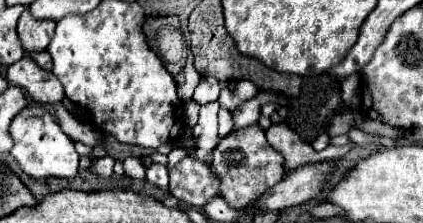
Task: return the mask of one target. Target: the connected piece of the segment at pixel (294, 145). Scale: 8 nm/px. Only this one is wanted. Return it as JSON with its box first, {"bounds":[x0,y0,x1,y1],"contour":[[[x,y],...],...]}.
{"bounds":[267,125,351,171],"contour":[[[271,125],[267,131],[267,141],[271,143],[273,149],[281,149],[283,157],[285,157],[285,169],[287,171],[295,171],[307,163],[322,162],[332,159],[341,158],[351,147],[346,144],[344,146],[328,146],[323,151],[315,151],[311,147],[311,143],[303,141],[297,133],[293,133],[287,125]]]}

